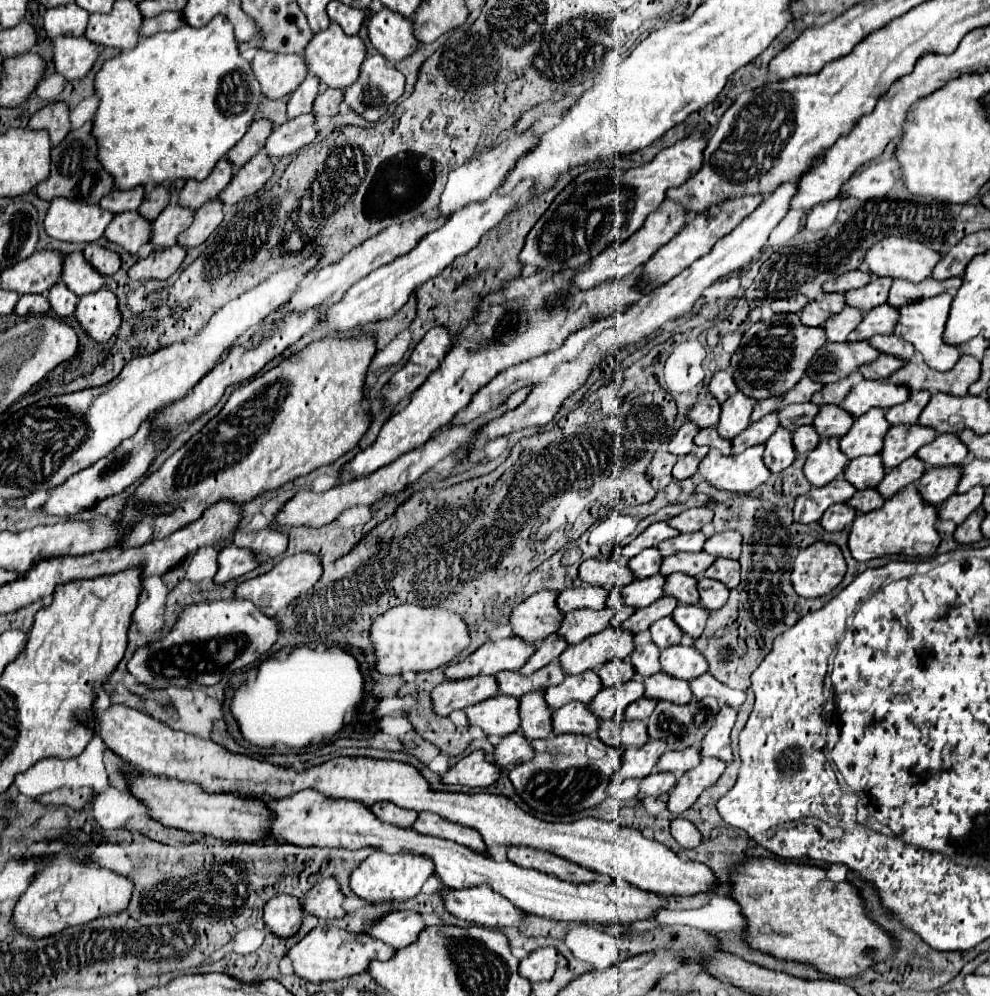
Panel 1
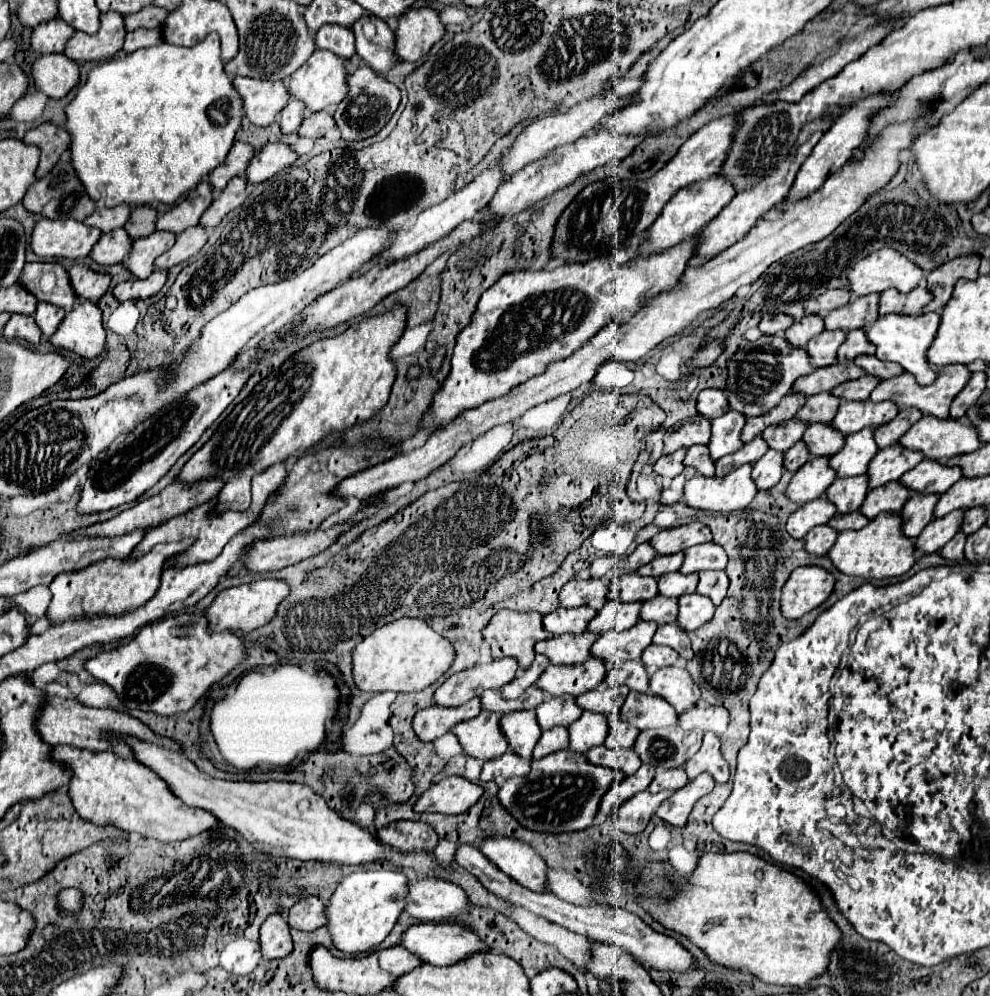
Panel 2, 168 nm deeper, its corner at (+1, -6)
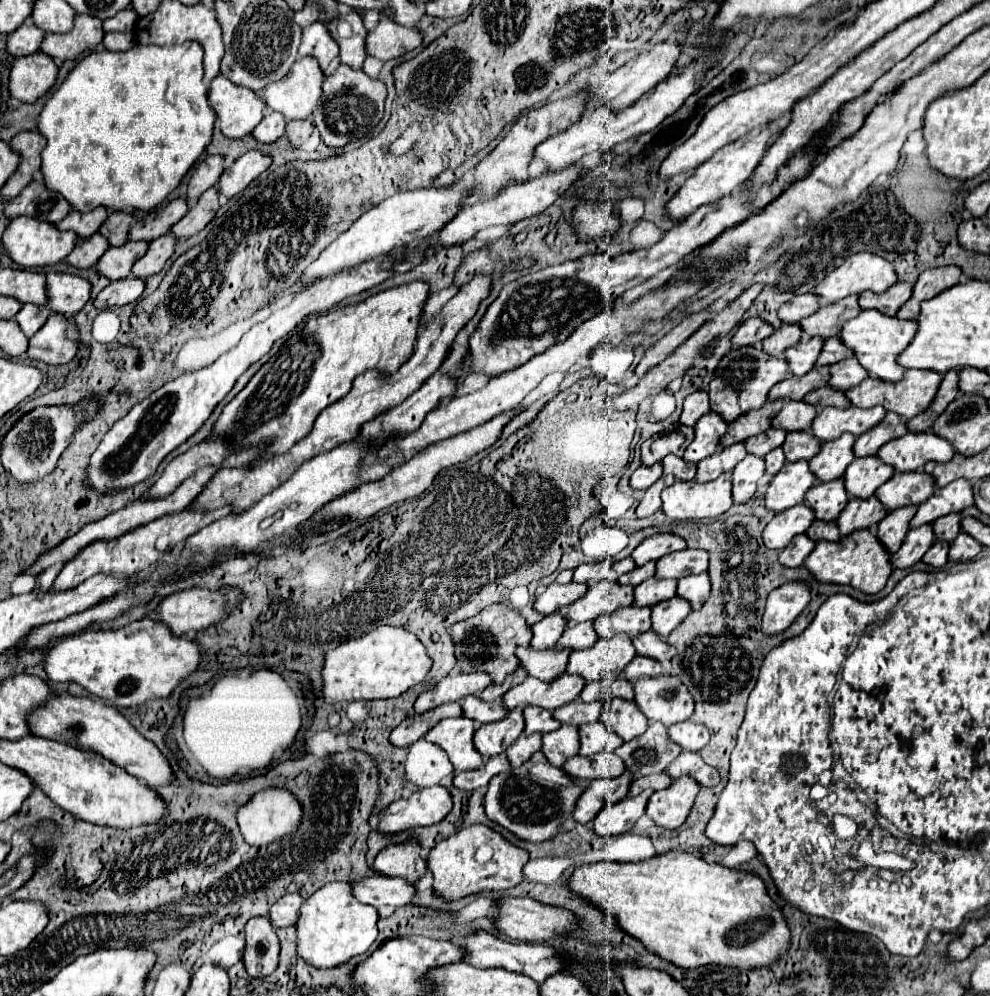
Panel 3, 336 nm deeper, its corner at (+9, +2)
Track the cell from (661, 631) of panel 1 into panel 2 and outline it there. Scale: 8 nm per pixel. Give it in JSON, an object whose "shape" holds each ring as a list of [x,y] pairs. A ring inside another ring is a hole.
{"shape":[[[650,644],[642,652],[642,664],[646,668],[662,668],[662,666],[674,666],[678,660],[676,650],[670,650],[670,646],[660,646],[660,644]]]}

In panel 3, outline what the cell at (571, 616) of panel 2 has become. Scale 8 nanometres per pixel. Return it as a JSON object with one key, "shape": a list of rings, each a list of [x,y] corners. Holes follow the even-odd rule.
{"shape":[[[562,612],[542,618],[538,624],[532,626],[530,646],[534,650],[548,650],[548,648],[552,648],[558,642],[558,638],[562,636],[564,628],[566,628],[566,622],[562,622]]]}

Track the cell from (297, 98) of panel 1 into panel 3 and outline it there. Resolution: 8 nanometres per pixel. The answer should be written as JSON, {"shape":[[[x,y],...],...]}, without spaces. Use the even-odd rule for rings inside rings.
{"shape":[[[268,112],[262,122],[256,126],[256,130],[252,132],[254,140],[262,142],[262,144],[270,144],[270,142],[276,142],[278,138],[284,136],[284,118],[280,114],[274,114],[274,112]]]}

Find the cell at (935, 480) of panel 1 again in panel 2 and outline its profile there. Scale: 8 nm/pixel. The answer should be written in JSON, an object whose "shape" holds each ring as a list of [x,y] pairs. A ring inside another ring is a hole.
{"shape":[[[912,494],[902,508],[904,534],[918,536],[920,530],[934,518],[934,508],[940,494]]]}

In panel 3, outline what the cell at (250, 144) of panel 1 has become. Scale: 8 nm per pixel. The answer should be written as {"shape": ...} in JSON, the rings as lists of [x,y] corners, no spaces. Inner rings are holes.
{"shape":[[[206,156],[206,160],[202,160],[194,168],[192,178],[188,182],[188,188],[186,188],[188,204],[194,204],[208,188],[218,184],[218,178],[222,174],[222,164],[224,164],[222,156]]]}

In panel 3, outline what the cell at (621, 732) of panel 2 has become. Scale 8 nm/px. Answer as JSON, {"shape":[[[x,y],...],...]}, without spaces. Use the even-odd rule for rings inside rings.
{"shape":[[[594,722],[590,726],[582,726],[580,734],[580,756],[594,756],[598,752],[614,752],[622,740],[614,734],[610,734],[610,730],[606,730],[606,726],[602,726],[600,722]]]}

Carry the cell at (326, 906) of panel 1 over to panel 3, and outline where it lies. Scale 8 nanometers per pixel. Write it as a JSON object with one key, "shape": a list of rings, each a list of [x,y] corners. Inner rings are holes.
{"shape":[[[286,894],[282,896],[272,908],[270,908],[270,922],[276,928],[294,926],[298,920],[298,910],[302,906],[304,898],[300,894]]]}

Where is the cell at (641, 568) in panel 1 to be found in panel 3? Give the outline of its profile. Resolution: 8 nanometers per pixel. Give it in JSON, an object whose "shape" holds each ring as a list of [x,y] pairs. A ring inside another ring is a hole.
{"shape":[[[598,582],[588,588],[588,592],[574,604],[564,610],[564,618],[568,624],[580,624],[598,620],[600,616],[612,614],[622,606],[630,606],[634,602],[632,586],[618,586],[616,582]]]}

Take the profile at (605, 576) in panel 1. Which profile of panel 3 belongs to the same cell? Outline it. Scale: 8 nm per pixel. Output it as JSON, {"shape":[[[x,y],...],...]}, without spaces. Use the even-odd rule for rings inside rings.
{"shape":[[[576,582],[548,584],[546,590],[534,600],[534,610],[540,612],[542,616],[548,616],[548,614],[558,612],[560,608],[576,602],[578,598],[582,598],[586,594],[586,590],[588,590],[586,584],[576,584]]]}

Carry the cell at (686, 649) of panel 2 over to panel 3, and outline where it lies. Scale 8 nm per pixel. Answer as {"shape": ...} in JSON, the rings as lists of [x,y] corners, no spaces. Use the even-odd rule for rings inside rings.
{"shape":[[[648,630],[646,634],[640,634],[638,638],[632,640],[636,654],[638,656],[646,656],[646,658],[654,658],[656,662],[664,662],[674,658],[676,650],[666,646],[666,642],[662,638],[658,638],[658,634],[654,634],[652,630]]]}

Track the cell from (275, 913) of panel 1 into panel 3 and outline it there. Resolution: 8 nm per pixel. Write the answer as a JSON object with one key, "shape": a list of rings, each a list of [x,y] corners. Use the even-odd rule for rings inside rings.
{"shape":[[[252,918],[246,924],[246,948],[244,948],[244,968],[250,978],[266,978],[278,966],[278,936],[268,918]]]}

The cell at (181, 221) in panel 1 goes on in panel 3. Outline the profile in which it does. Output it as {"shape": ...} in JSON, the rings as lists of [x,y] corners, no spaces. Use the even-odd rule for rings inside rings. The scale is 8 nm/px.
{"shape":[[[126,242],[124,246],[108,248],[104,256],[96,262],[94,272],[98,272],[100,276],[106,276],[108,280],[122,280],[130,276],[134,262],[142,254],[146,254],[146,250],[148,250],[148,244],[144,242]]]}

